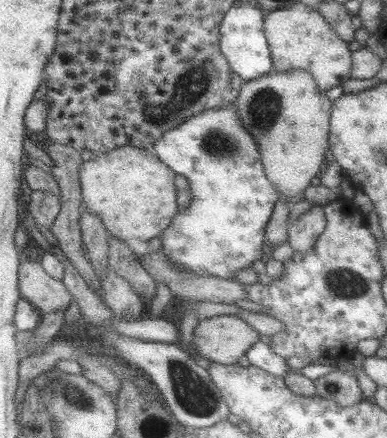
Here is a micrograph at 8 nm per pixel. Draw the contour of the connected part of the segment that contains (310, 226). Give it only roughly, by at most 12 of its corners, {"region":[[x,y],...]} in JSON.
{"region":[[313,206],[287,228],[294,252],[310,251],[326,229]]}

